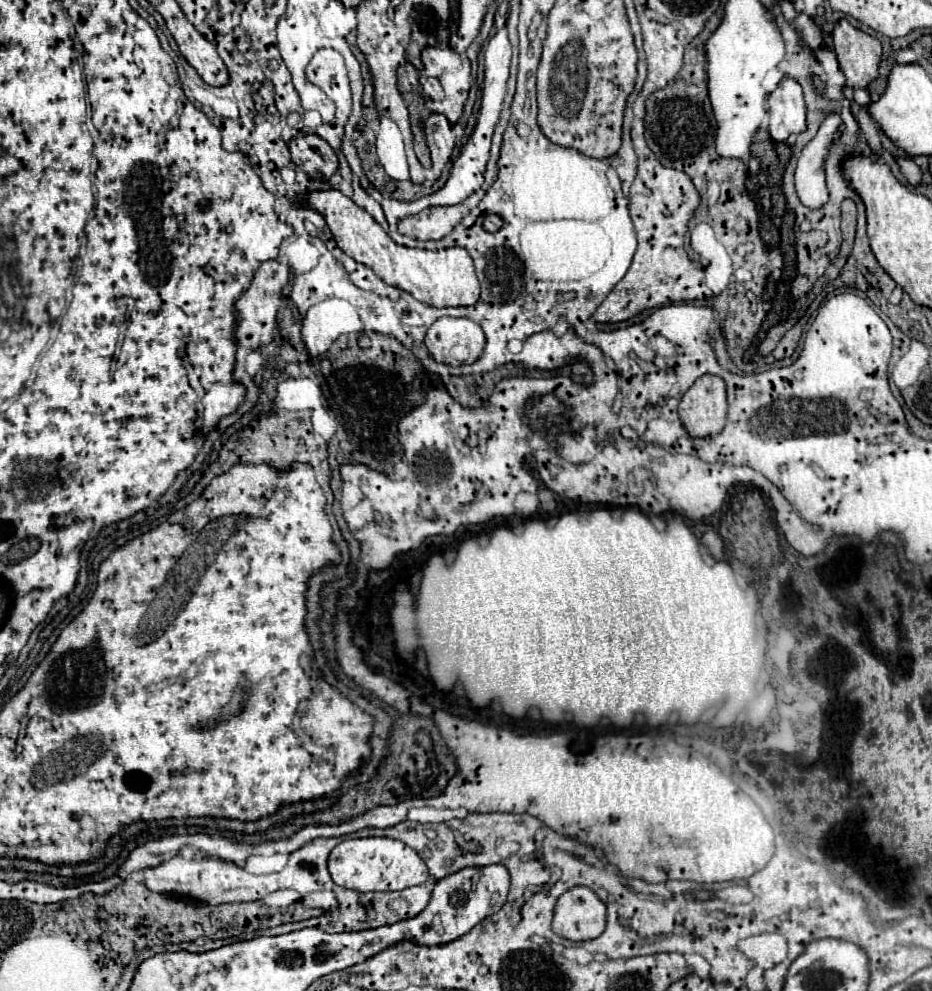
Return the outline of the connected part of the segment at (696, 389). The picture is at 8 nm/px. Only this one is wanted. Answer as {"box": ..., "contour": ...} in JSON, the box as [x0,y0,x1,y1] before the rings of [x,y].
{"box":[681,375,727,437],"contour":[[[703,375],[681,397],[681,423],[689,437],[719,433],[727,417],[725,383],[721,377]]]}

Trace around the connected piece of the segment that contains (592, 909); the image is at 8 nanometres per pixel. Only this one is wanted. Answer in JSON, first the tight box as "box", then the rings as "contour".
{"box":[552,887,607,941],"contour":[[[573,887],[559,897],[559,911],[554,909],[552,929],[569,941],[589,941],[605,931],[605,921],[607,907],[603,905],[603,901],[589,887]]]}

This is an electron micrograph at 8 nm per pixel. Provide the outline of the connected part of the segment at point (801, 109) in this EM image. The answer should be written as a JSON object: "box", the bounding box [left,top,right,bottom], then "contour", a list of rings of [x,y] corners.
{"box":[769,79,805,141],"contour":[[[783,79],[769,95],[769,135],[773,141],[787,141],[791,133],[805,129],[805,101],[801,85],[793,79]]]}

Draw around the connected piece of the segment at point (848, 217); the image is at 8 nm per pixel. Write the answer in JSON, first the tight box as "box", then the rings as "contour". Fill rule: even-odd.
{"box":[841,199,857,245],"contour":[[[845,199],[841,205],[841,231],[843,231],[843,245],[853,245],[855,239],[855,219],[857,209],[851,199]]]}

